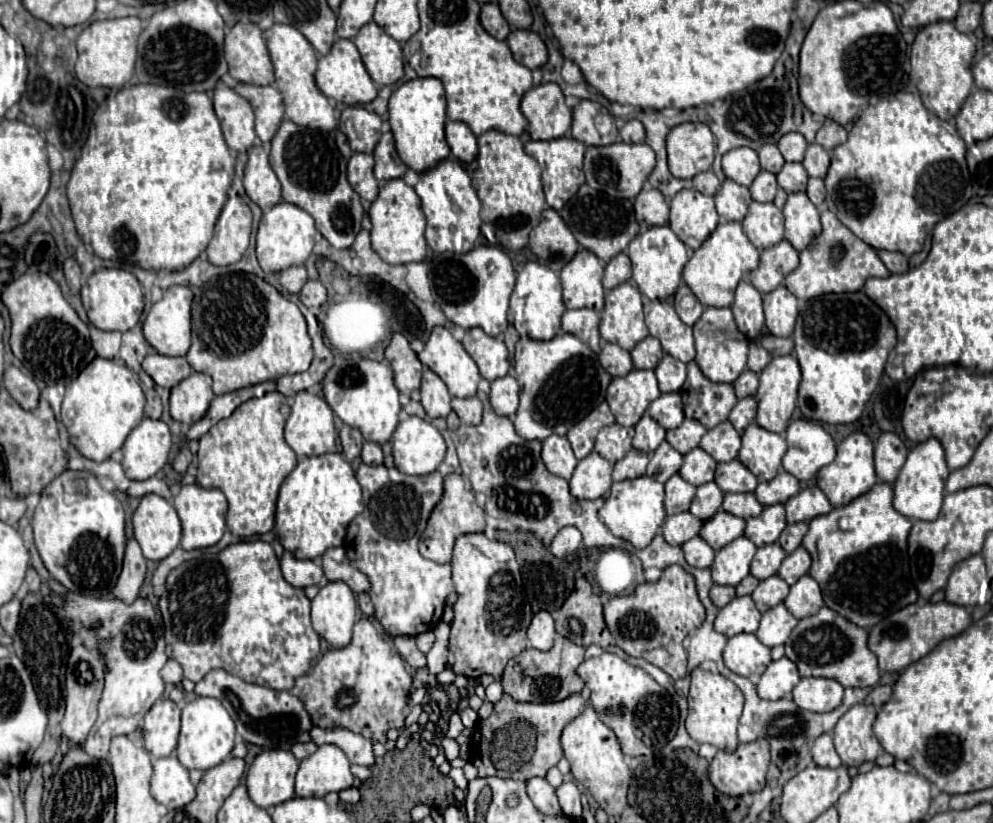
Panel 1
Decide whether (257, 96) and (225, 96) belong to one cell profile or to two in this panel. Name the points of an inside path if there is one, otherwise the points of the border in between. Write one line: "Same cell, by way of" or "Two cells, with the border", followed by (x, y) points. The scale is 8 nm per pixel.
Two cells, with the border (233, 85), (234, 90), (253, 106), (255, 114), (254, 128), (257, 141)

